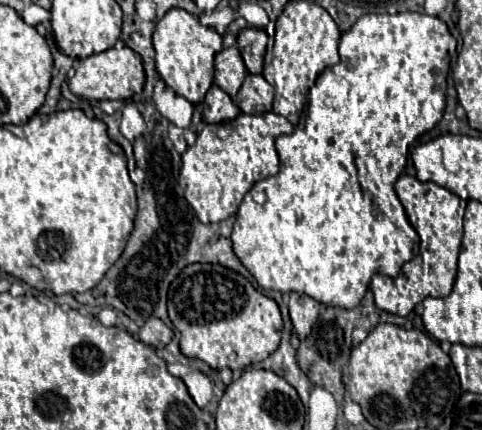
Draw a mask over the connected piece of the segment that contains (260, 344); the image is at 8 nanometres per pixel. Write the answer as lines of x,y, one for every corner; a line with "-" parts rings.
192,263
178,273
168,291
168,315
174,327
180,331
180,351
190,359
202,359
212,369
230,367
232,371
236,371
264,361
270,353
276,351
276,345
280,345
280,335
284,329
282,315
274,299
260,293
244,275
224,265
212,263

